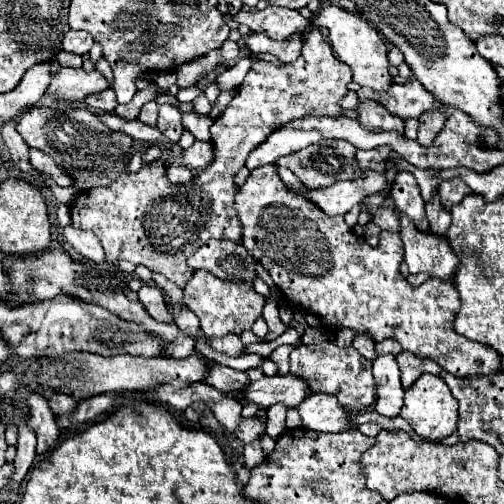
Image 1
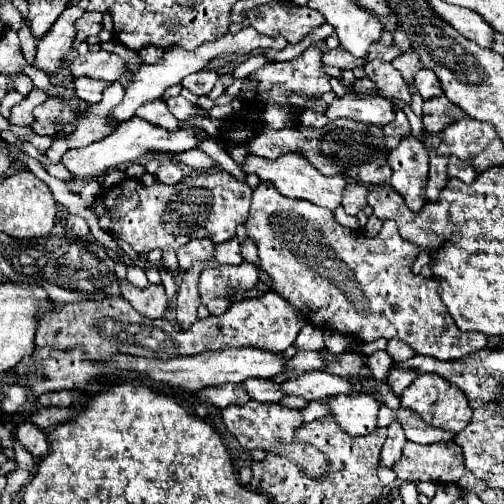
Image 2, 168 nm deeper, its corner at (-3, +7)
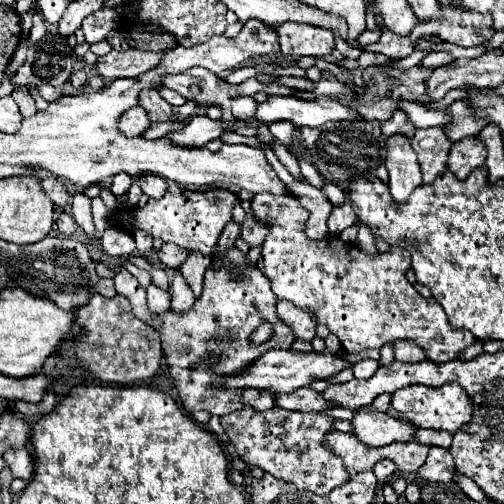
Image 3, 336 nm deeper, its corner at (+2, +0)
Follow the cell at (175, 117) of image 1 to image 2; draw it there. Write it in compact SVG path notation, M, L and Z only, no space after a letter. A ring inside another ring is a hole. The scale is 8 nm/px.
M161 99L141 105L135 115L149 121L151 125L157 125L157 127L163 127L163 129L169 129L169 131L179 127L179 121L169 113L169 109L165 107L165 103Z

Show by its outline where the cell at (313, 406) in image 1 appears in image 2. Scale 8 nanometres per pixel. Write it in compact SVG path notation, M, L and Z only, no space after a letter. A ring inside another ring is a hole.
M339 395L327 401L333 409L333 419L341 425L341 429L349 435L369 435L377 429L377 413L381 407L381 401L371 395Z

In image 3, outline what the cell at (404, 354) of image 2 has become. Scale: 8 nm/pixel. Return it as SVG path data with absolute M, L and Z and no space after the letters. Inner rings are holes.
M400 340L400 342L394 342L394 358L400 362L420 362L424 360L424 352L408 344L408 340Z

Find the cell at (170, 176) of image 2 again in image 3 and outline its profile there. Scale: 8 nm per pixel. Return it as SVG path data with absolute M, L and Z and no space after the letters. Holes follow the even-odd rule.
M142 174L142 176L138 178L138 186L140 186L142 192L144 192L146 196L150 196L150 198L160 198L160 196L164 196L164 192L166 192L166 188L168 188L166 180L160 178L160 176L156 176L156 174Z

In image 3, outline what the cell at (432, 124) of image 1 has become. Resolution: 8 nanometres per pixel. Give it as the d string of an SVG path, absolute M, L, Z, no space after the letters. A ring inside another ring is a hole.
M464 100L452 102L448 106L448 114L450 114L450 122L448 122L448 126L444 126L444 134L452 142L476 136L480 132L480 128L486 126L482 120L476 120L472 116L472 112L468 112L468 104L464 104Z

